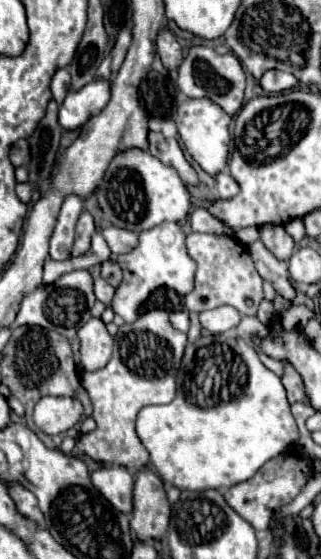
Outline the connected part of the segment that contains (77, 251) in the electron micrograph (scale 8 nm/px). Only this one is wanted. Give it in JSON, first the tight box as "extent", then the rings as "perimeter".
{"extent":[71,212,95,256],"perimeter":[[[83,212],[79,216],[79,222],[77,222],[77,228],[75,228],[75,244],[73,244],[73,250],[71,250],[71,256],[83,256],[89,246],[91,246],[91,236],[95,232],[95,222],[93,222],[93,216],[89,212]]]}

